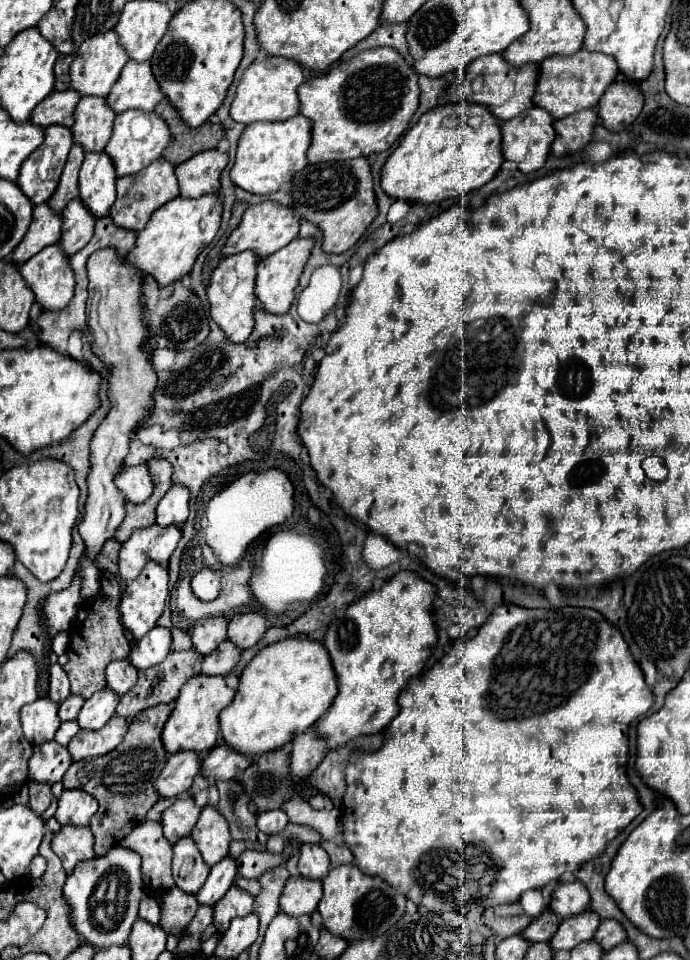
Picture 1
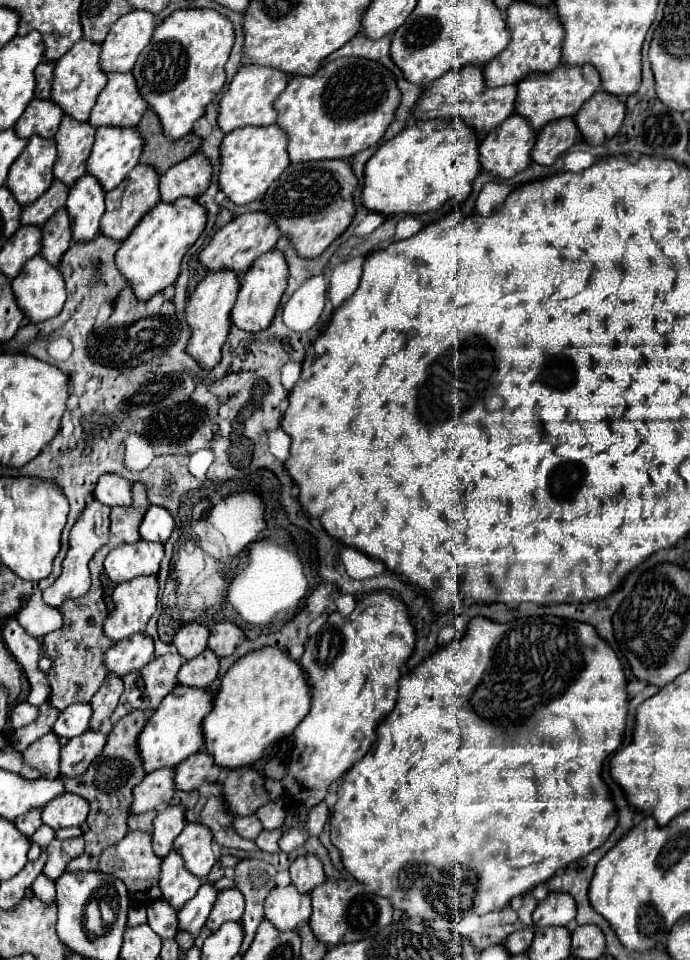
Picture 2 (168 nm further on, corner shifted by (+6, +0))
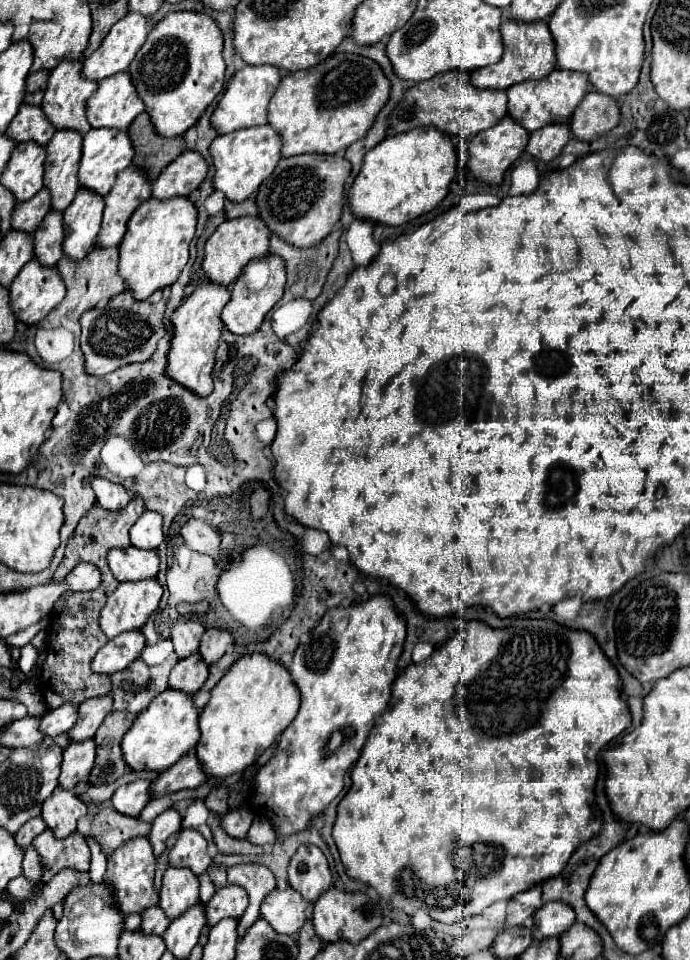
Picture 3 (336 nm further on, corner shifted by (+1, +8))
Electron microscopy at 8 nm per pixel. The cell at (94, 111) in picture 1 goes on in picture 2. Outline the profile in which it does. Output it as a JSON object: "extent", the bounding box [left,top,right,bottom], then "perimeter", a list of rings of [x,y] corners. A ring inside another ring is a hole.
{"extent":[53,115,95,187],"perimeter":[[[69,115],[63,117],[59,131],[55,135],[57,161],[53,167],[55,179],[73,187],[81,175],[85,175],[85,159],[89,157],[89,147],[93,147],[95,127],[89,123],[73,123]]]}

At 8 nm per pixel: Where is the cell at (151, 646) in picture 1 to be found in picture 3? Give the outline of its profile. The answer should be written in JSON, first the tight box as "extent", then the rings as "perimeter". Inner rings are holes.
{"extent":[92,631,146,673],"perimeter":[[[126,631],[114,639],[110,639],[94,657],[92,669],[96,673],[116,673],[134,663],[142,649],[146,647],[146,639],[142,631]]]}

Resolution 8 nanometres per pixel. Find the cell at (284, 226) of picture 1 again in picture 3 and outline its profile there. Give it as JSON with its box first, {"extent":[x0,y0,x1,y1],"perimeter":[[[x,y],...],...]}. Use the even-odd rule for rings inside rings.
{"extent":[202,215,270,285],"perimeter":[[[250,215],[238,219],[226,219],[216,229],[216,233],[206,241],[202,269],[206,271],[210,281],[230,285],[252,259],[262,259],[264,255],[268,255],[268,243],[270,243],[270,229],[266,227],[266,223],[262,223],[262,219]]]}

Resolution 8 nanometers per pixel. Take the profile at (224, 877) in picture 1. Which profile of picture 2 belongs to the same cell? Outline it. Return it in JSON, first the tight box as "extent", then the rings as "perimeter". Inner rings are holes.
{"extent":[177,883,217,939],"perimeter":[[[203,883],[199,893],[179,909],[177,929],[185,931],[193,939],[197,939],[201,935],[201,929],[203,929],[205,921],[207,921],[207,915],[211,913],[211,907],[213,907],[215,899],[217,899],[217,891],[215,891],[213,883]]]}

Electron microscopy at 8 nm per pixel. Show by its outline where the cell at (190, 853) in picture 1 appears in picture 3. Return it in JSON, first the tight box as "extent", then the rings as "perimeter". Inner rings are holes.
{"extent":[158,867,200,919],"perimeter":[[[168,867],[164,871],[158,905],[170,919],[176,919],[188,907],[198,903],[198,889],[200,881],[188,867]]]}

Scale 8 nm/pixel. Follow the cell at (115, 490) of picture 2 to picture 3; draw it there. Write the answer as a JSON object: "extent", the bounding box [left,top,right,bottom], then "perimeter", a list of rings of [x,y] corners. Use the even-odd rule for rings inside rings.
{"extent":[90,477,134,511],"perimeter":[[[94,477],[90,481],[94,493],[96,493],[96,501],[100,507],[110,509],[110,511],[118,511],[122,507],[126,507],[130,503],[130,499],[134,495],[130,495],[130,489],[126,489],[120,483],[112,483],[104,477]]]}

